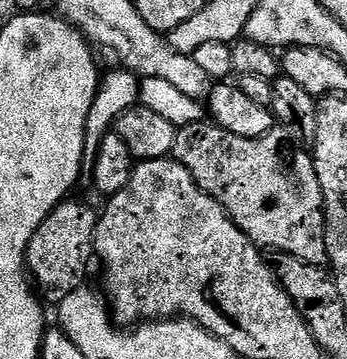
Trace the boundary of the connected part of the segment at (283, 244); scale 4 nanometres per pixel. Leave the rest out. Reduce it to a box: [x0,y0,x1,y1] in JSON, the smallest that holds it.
[173,123,328,265]

